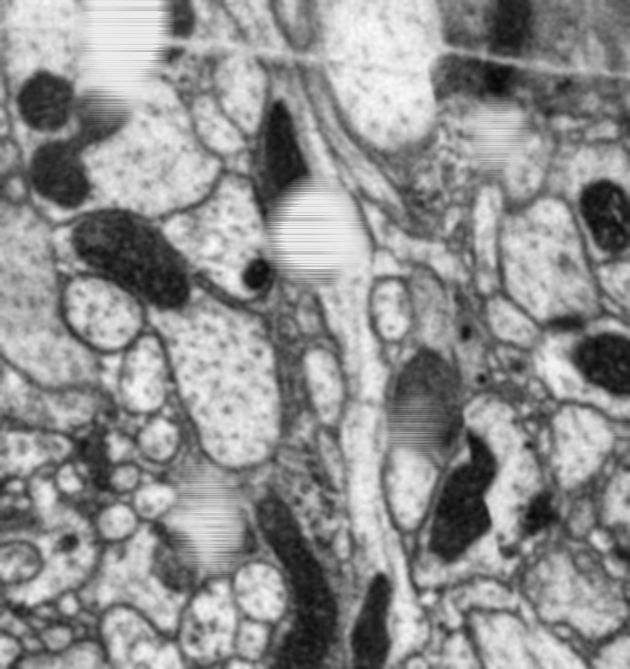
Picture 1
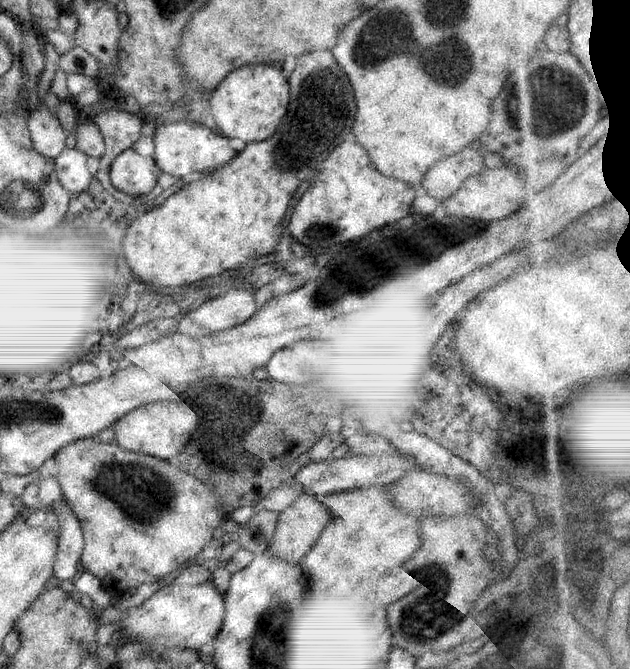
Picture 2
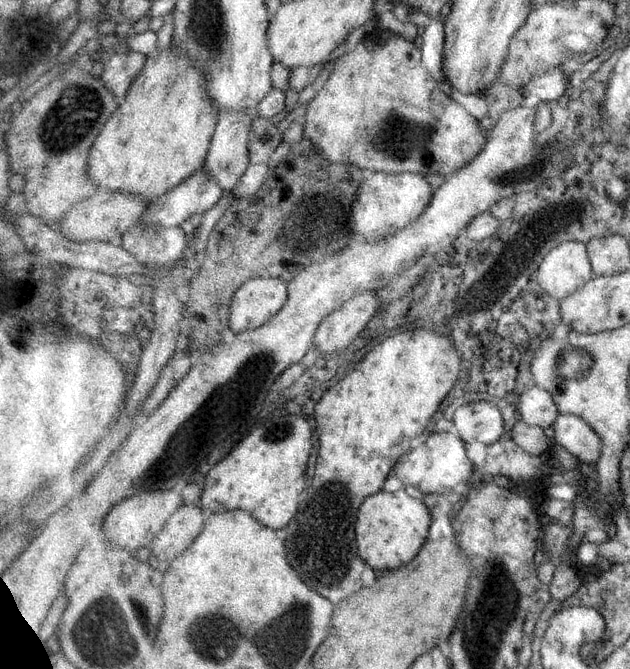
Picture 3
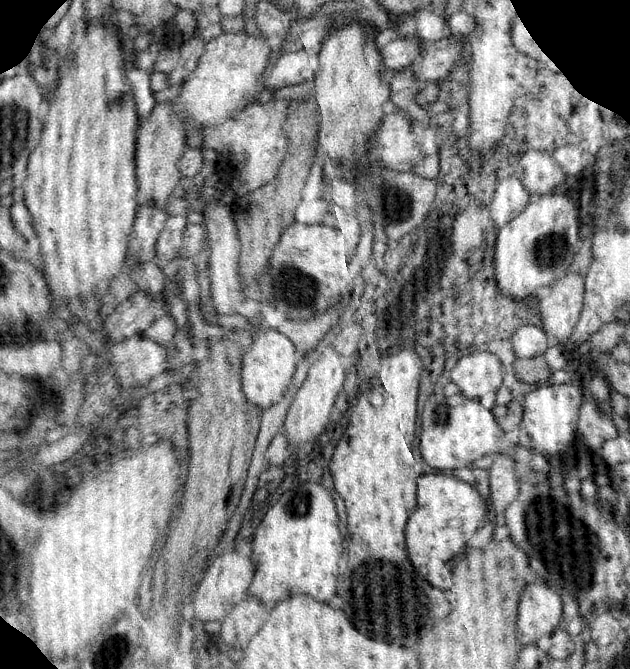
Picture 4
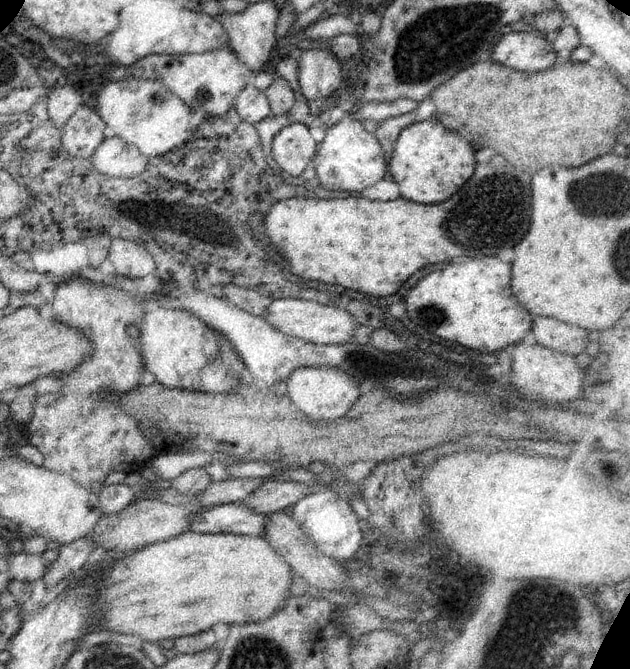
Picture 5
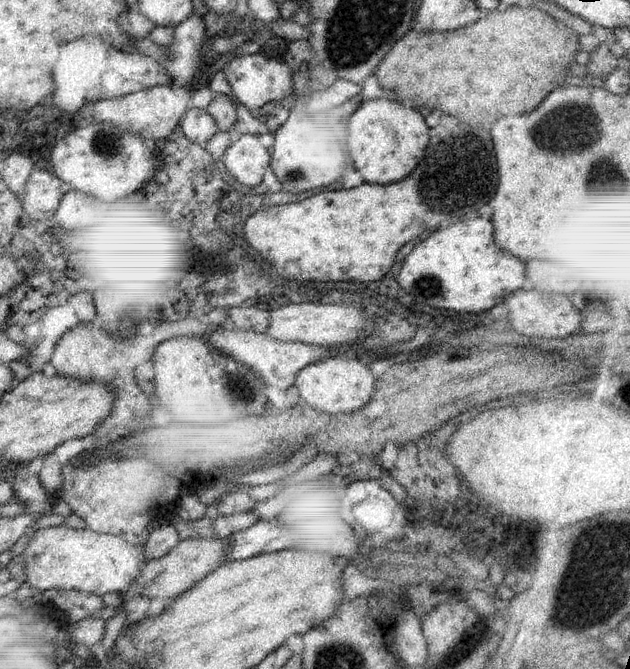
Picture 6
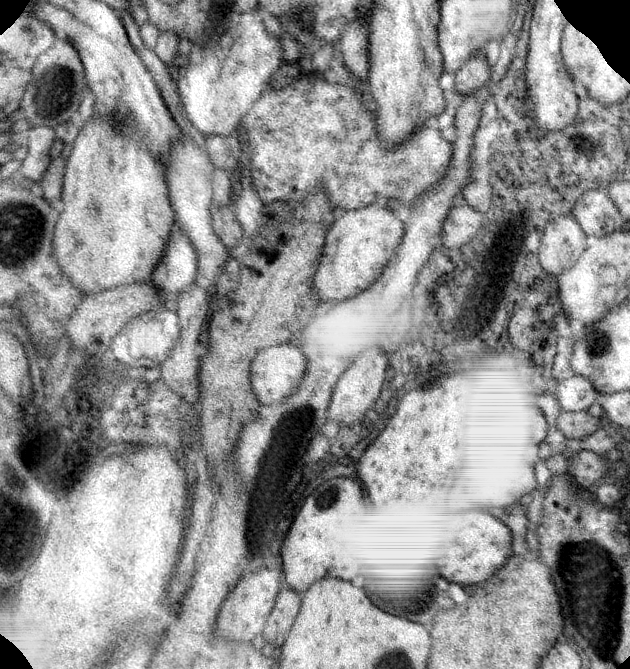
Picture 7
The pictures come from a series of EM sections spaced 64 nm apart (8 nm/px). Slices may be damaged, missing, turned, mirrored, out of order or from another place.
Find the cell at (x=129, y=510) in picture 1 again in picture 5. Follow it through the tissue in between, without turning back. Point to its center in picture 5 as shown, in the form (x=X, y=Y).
(x=252, y=34)

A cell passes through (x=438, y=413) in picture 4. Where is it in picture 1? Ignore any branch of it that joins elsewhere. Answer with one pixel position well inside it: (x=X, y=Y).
(x=143, y=390)

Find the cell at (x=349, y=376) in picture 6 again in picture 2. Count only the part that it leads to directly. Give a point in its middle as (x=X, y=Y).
(x=300, y=364)

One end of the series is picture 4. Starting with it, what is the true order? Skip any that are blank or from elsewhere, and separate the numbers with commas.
4, 6, 5, 7, 3, 2, 1

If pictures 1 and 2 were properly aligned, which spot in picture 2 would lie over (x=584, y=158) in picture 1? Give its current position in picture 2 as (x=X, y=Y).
(x=472, y=553)

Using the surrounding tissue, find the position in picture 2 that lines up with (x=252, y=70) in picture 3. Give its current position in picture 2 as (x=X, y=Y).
(x=246, y=598)

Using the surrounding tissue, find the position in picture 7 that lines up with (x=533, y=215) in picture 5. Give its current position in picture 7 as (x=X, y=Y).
(x=384, y=615)

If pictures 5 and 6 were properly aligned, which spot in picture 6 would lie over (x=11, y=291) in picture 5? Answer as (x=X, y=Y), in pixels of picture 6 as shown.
(x=9, y=366)

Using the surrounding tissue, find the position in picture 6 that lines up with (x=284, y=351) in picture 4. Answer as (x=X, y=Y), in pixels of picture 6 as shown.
(x=311, y=375)

